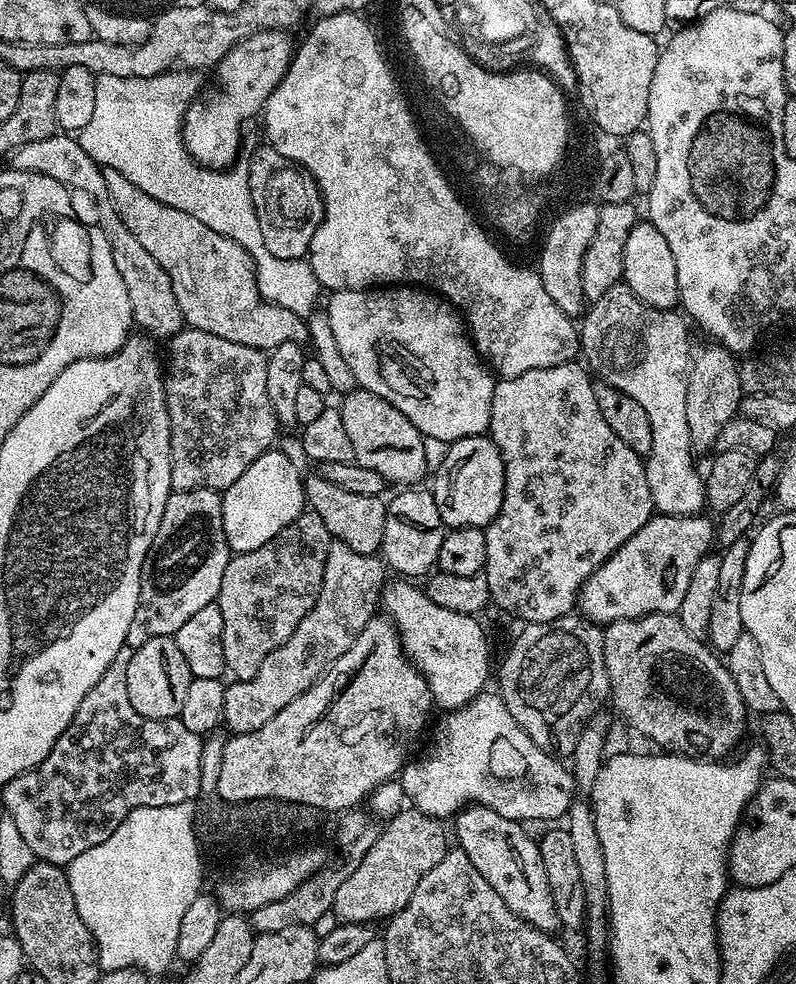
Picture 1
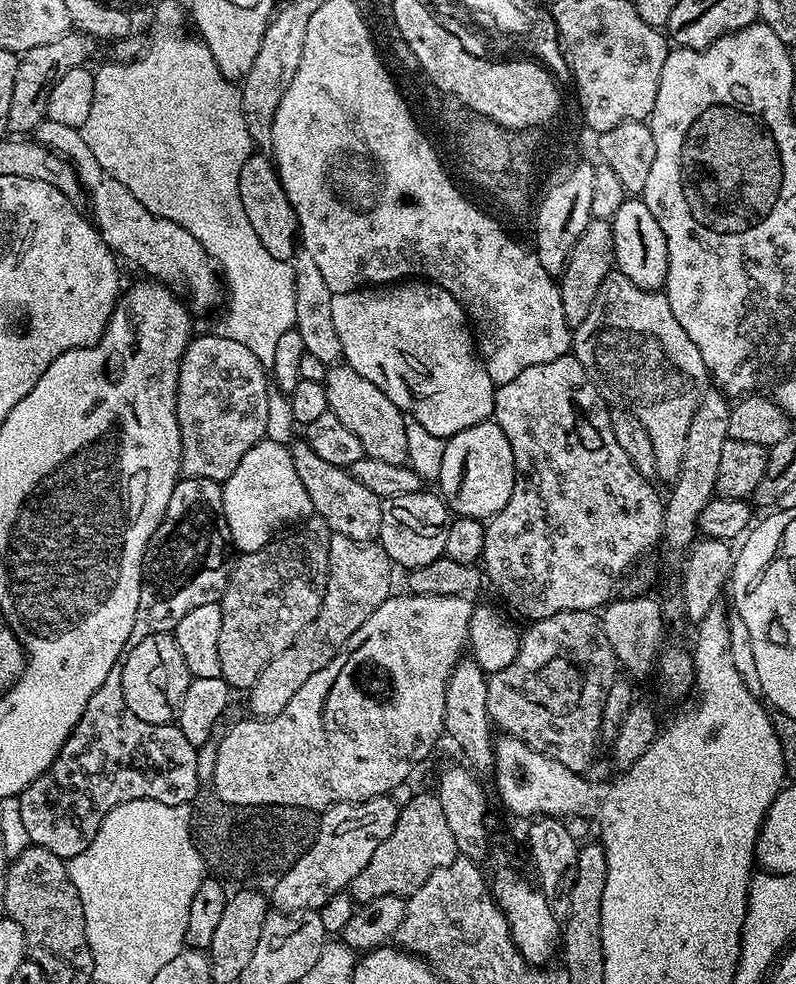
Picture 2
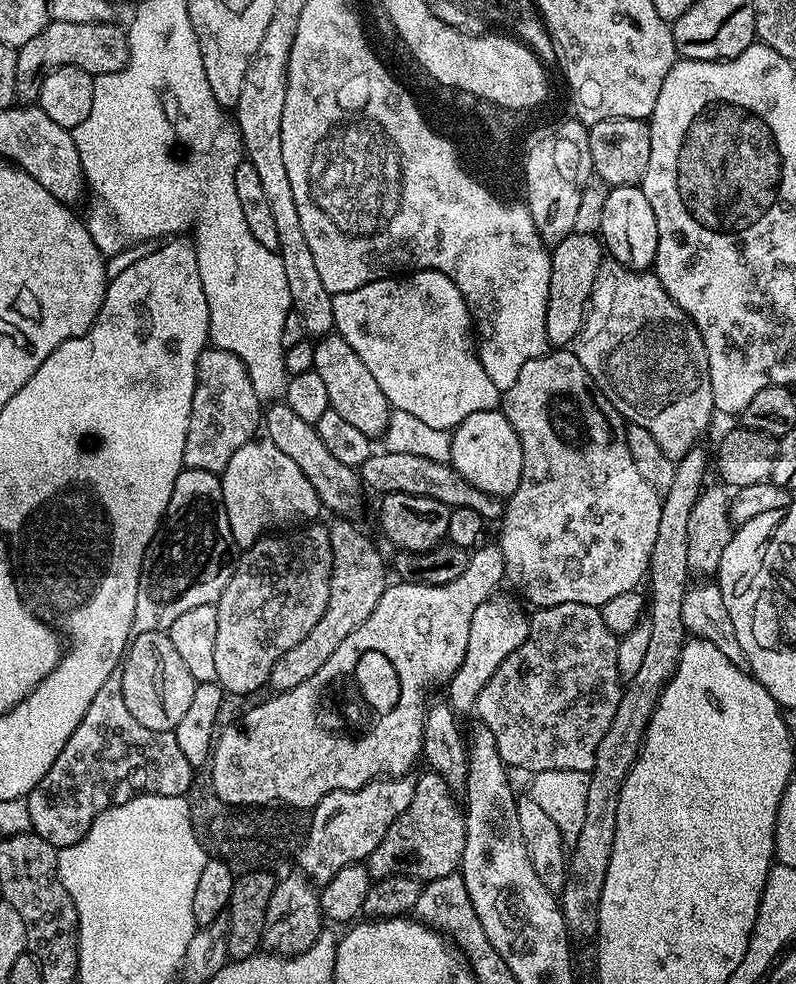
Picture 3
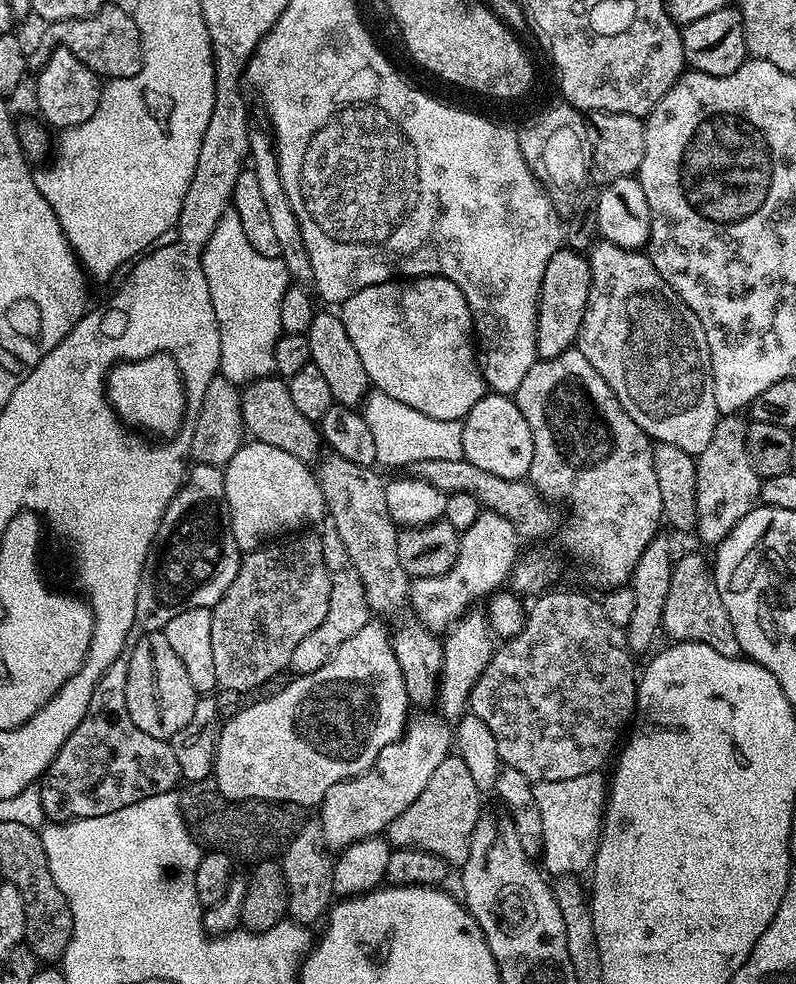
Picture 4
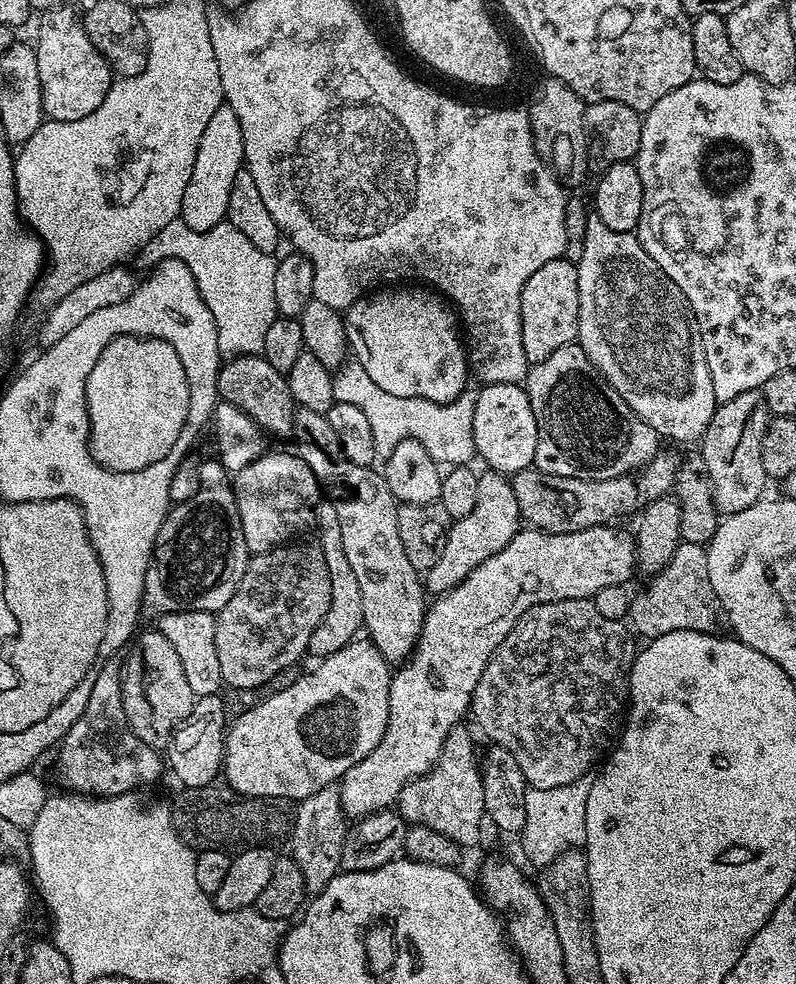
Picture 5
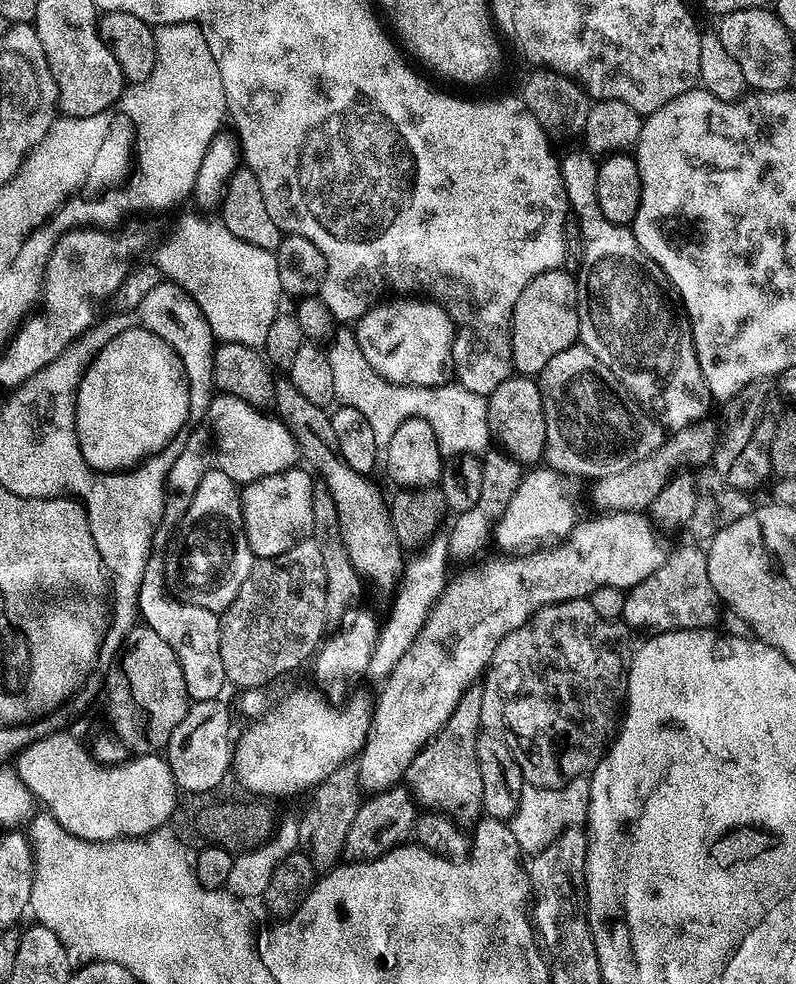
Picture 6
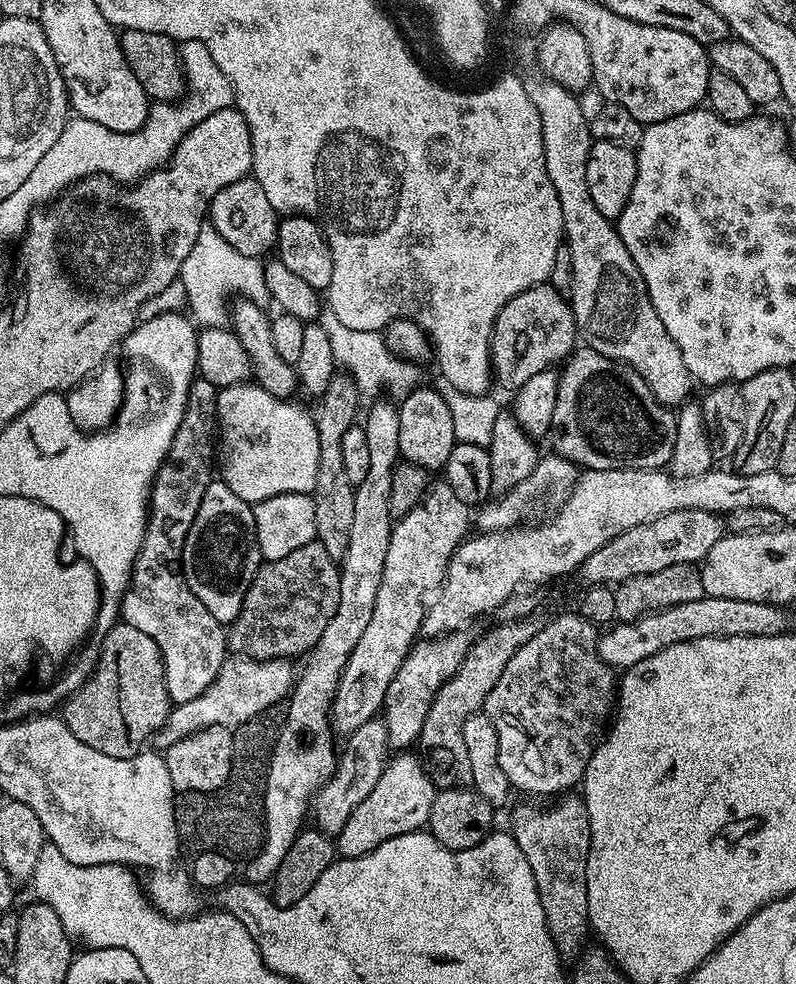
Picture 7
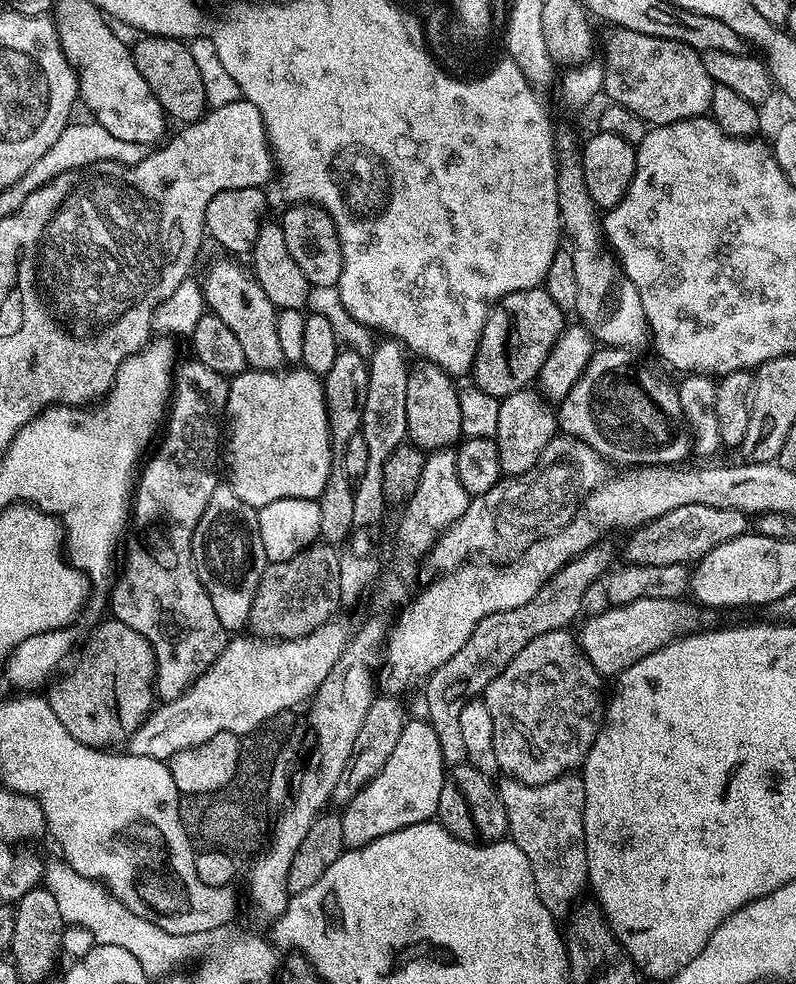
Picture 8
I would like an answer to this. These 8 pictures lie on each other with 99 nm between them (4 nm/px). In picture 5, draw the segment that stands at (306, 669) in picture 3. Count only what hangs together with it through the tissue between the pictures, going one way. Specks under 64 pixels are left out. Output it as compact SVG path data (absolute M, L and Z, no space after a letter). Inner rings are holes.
M321 499L317 504L314 528L315 531L320 531L318 547L322 550L326 558L326 566L330 570L330 610L326 610L326 618L318 622L318 630L310 634L307 655L323 658L342 650L347 644L357 639L364 628L364 619L362 618L362 593L358 587L358 578L346 559L346 550L342 550L342 530L331 499Z

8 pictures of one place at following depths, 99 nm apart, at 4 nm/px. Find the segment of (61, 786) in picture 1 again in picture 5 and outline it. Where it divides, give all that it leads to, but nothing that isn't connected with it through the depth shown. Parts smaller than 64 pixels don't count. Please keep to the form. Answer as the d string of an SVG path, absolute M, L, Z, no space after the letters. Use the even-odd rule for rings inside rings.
M204 458L200 460L200 489L198 490L198 494L194 494L194 498L190 498L189 500L179 501L179 503L169 511L167 518L164 519L164 525L158 534L156 542L159 547L157 547L154 552L154 566L150 566L146 570L146 582L144 583L143 607L147 609L147 611L149 608L150 611L156 612L155 614L163 614L165 612L210 612L215 614L220 611L222 606L226 606L226 602L230 602L230 598L234 594L234 590L246 570L250 553L246 546L246 538L242 538L242 526L238 518L238 506L236 505L236 495L232 489L230 473L220 465L219 459L212 458L212 460L206 460L206 458ZM112 662L105 664L108 664L105 668L100 666L95 669L94 686L90 686L90 702L82 718L70 726L55 753L56 776L68 787L65 789L69 793L89 798L135 793L135 788L144 788L154 783L166 772L161 753L126 730L128 719L122 706L121 673Z

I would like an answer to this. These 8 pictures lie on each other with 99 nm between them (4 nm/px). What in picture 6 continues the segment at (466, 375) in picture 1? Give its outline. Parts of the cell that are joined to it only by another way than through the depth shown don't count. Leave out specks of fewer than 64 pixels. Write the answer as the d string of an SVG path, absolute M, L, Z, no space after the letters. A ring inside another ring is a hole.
M388 298L355 321L354 331L366 360L387 380L410 386L434 386L449 379L454 325L439 304L427 298Z

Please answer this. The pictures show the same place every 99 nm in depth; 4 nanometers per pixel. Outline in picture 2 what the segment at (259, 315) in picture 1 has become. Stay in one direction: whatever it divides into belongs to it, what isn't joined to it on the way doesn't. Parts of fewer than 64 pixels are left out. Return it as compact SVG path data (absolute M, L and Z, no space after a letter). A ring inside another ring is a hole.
M45 118L37 126L34 139L42 146L55 148L75 166L86 200L92 203L91 223L98 229L109 253L115 254L121 261L129 260L130 263L137 264L144 271L145 277L177 289L184 288L183 295L187 303L197 313L210 311L219 300L219 304L221 303L222 276L216 261L196 241L194 234L190 234L190 230L178 226L176 222L150 214L150 210L146 210L146 206L142 206L142 202L134 198L132 191L121 180L104 172L102 162L94 158L94 150L86 146L86 138L81 129Z

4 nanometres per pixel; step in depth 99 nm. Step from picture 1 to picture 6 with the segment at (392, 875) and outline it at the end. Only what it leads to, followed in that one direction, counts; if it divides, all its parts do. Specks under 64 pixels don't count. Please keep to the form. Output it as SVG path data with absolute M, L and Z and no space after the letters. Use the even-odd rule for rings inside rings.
M471 686L458 698L458 704L454 706L454 712L450 718L434 734L432 740L426 742L426 746L410 762L406 770L403 783L408 791L425 809L444 812L457 822L472 820L476 822L482 816L482 776L478 774L478 760L476 758L476 735L482 730L480 719L482 718L482 687Z

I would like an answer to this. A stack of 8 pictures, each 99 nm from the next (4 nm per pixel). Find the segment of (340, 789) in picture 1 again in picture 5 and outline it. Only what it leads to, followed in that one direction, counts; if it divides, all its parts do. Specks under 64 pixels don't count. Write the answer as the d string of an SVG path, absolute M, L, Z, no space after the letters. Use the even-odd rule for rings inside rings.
M484 470L480 472L478 482L478 502L470 514L452 521L446 546L442 546L442 554L438 562L426 573L426 588L429 593L443 594L458 586L471 572L486 558L498 554L514 538L514 534L521 531L522 517L520 507L514 498L511 479L505 473ZM357 638L342 650L323 657L317 664L320 665L313 672L308 672L305 676L298 677L293 684L286 685L281 692L276 692L273 696L268 696L265 700L258 701L253 708L246 709L233 724L231 721L224 738L224 767L222 769L223 779L228 779L225 780L227 787L233 788L235 792L240 792L244 796L273 796L275 800L299 802L318 790L333 787L344 777L346 770L350 770L350 766L362 762L362 758L366 758L366 754L370 754L370 750L374 750L374 746L378 746L378 742L382 742L382 738L386 734L388 719L390 718L390 682L392 681L393 673L393 669L388 661L385 660L384 655L372 645L371 640Z

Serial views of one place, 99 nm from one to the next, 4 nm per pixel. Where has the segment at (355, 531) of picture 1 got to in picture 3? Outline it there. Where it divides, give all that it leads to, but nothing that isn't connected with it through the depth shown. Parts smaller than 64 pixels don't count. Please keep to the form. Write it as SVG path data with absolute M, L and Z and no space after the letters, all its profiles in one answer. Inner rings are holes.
M279 402L267 405L262 416L262 428L268 441L278 446L278 450L282 450L282 454L292 459L298 465L298 470L306 474L310 486L314 486L314 494L318 494L321 505L327 511L329 508L333 512L333 517L356 518L366 495L359 471L345 466L343 462L338 462L338 458L331 456L330 450L326 450L325 444L322 443L322 438L318 438L318 430L314 424L298 418L298 414L294 414L288 404Z

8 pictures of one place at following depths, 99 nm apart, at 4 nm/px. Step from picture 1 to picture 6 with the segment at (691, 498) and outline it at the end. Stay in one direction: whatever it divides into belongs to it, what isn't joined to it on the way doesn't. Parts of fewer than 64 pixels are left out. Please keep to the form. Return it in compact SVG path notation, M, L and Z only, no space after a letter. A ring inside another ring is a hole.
M568 152L559 157L560 174L571 219L580 227L580 243L582 244L582 260L578 273L578 322L580 323L579 343L584 345L602 366L606 366L618 379L628 387L631 394L643 408L648 409L665 429L685 428L694 422L705 419L709 415L708 387L706 378L702 378L702 370L698 366L696 351L692 345L692 337L676 321L676 312L668 305L664 297L665 281L662 273L639 246L631 227L610 222L606 214L602 214L602 206L598 206L598 170L597 161L591 152Z

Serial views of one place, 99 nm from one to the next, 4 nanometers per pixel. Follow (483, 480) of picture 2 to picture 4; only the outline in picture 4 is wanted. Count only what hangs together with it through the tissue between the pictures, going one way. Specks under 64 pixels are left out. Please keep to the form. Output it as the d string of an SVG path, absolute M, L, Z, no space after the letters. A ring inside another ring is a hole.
M486 394L482 397L462 421L462 450L464 459L474 462L478 470L486 470L486 474L498 474L498 478L523 480L530 470L530 462L534 462L534 438L530 438L530 426L526 426L526 418L522 418L522 410L518 410L512 396Z

